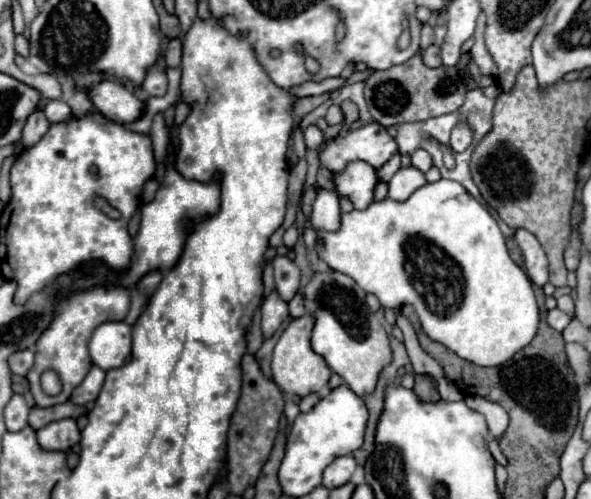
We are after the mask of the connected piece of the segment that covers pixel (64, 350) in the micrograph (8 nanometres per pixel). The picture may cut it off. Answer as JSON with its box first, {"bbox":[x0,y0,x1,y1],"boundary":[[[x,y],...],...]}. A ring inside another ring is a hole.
{"bbox":[28,286,130,408],"boundary":[[[98,286],[90,292],[76,292],[76,294],[70,294],[68,298],[62,298],[56,310],[56,316],[52,320],[52,328],[48,328],[48,332],[44,332],[44,336],[40,336],[40,340],[36,342],[36,364],[32,372],[28,374],[28,380],[32,386],[30,392],[38,408],[62,404],[70,398],[72,390],[84,380],[84,376],[92,368],[92,360],[88,354],[88,340],[94,328],[110,320],[124,320],[128,306],[130,306],[130,296],[128,296],[128,290],[122,286]],[[44,370],[54,370],[60,376],[64,388],[58,396],[48,396],[42,392],[40,376]]]}

